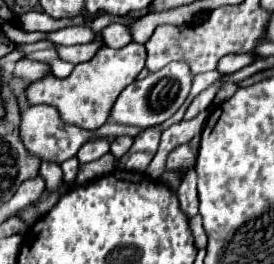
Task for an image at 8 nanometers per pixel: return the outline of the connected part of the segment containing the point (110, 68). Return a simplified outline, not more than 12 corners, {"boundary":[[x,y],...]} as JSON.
{"boundary":[[102,47],[70,77],[30,85],[30,105],[94,131],[144,69],[146,49]]}

